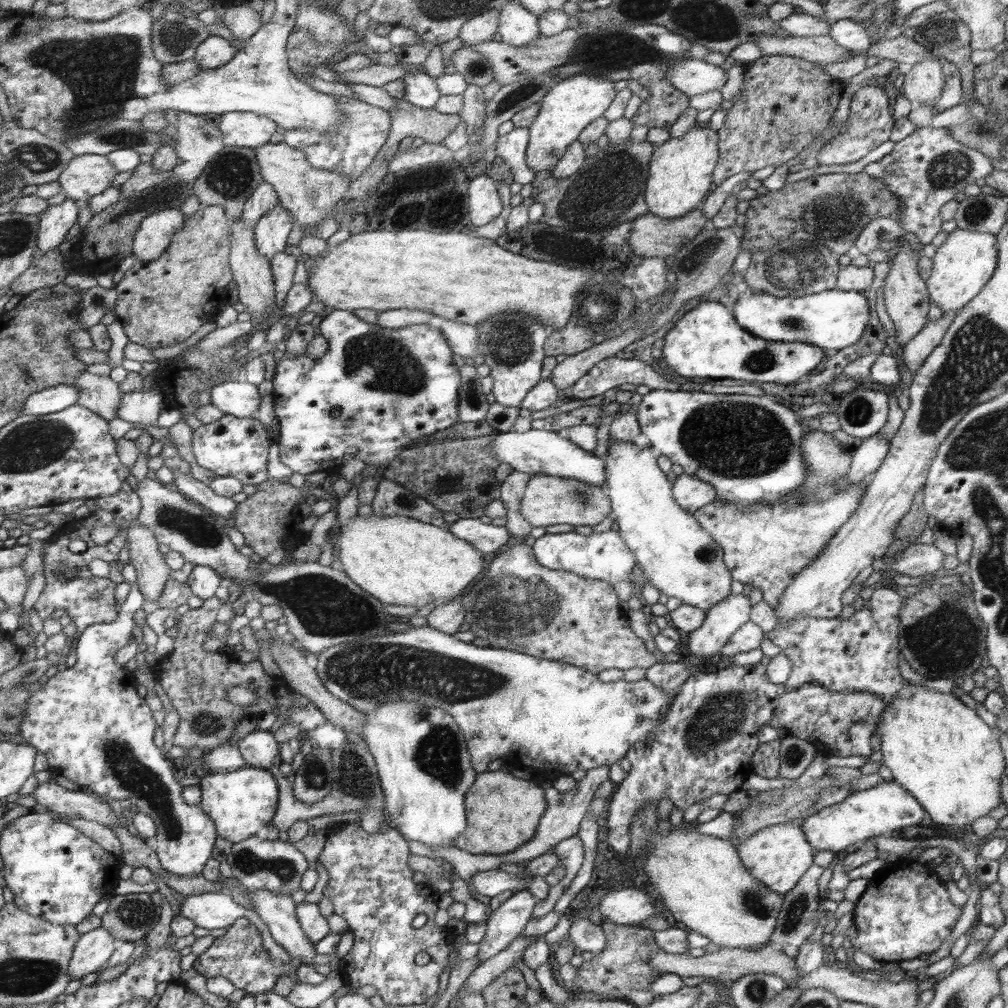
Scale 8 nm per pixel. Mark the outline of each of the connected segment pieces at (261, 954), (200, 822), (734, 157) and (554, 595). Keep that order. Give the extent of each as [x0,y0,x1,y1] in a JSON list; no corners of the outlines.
[[193,917,300,996],[20,560,218,874],[715,55,849,186],[460,542,658,675]]

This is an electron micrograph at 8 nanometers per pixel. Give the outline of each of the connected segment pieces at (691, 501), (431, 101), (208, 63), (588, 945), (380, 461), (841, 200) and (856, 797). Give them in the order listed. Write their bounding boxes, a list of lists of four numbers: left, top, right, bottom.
[[674,473,716,513],[402,68,441,109],[194,34,239,69],[568,915,607,955],[272,310,460,474],[740,172,901,255],[801,781,928,850]]

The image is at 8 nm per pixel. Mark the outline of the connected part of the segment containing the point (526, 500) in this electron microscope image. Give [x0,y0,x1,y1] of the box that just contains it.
[520,473,612,526]

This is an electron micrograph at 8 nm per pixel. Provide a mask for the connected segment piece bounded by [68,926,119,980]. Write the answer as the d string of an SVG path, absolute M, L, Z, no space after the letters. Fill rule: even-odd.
M102 926L80 935L72 953L71 966L68 967L72 980L82 979L98 968L105 968L118 946L118 941L116 936L112 936L112 932L108 932L108 928Z

